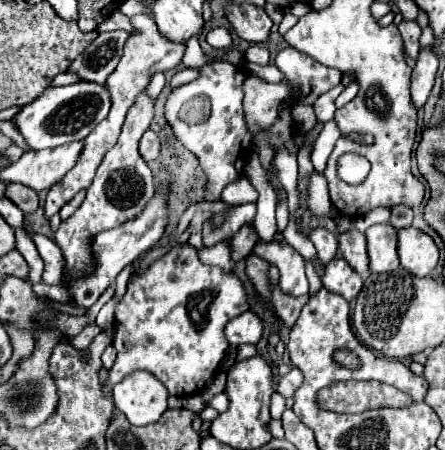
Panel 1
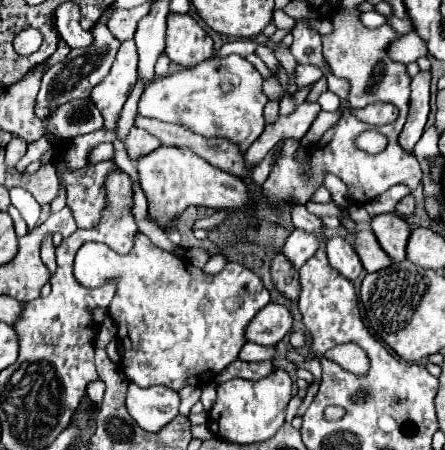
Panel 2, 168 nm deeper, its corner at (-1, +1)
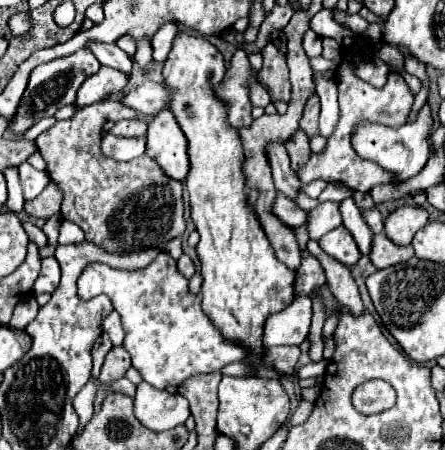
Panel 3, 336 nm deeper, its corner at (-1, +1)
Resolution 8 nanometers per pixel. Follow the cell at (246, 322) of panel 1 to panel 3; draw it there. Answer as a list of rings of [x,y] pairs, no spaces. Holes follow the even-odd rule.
[[[297,296],[283,312],[273,312],[263,330],[263,344],[267,348],[281,346],[281,344],[293,344],[299,346],[311,326],[311,298]]]

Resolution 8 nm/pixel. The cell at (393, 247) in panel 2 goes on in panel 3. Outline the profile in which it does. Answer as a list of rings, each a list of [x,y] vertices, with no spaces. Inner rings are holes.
[[[401,206],[385,218],[385,236],[399,246],[409,246],[415,232],[425,224],[427,212],[421,206]]]

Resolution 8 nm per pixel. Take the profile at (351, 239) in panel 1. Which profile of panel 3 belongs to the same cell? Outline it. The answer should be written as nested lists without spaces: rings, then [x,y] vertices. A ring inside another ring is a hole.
[[[375,234],[373,236],[373,244],[371,244],[371,252],[369,258],[375,264],[377,270],[405,262],[413,256],[413,248],[411,246],[395,246],[385,234]]]

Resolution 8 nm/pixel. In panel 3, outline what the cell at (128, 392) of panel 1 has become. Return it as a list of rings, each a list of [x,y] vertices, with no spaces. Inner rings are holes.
[[[141,382],[135,392],[135,416],[145,428],[165,432],[189,418],[189,404],[181,394],[155,390],[147,382]]]

